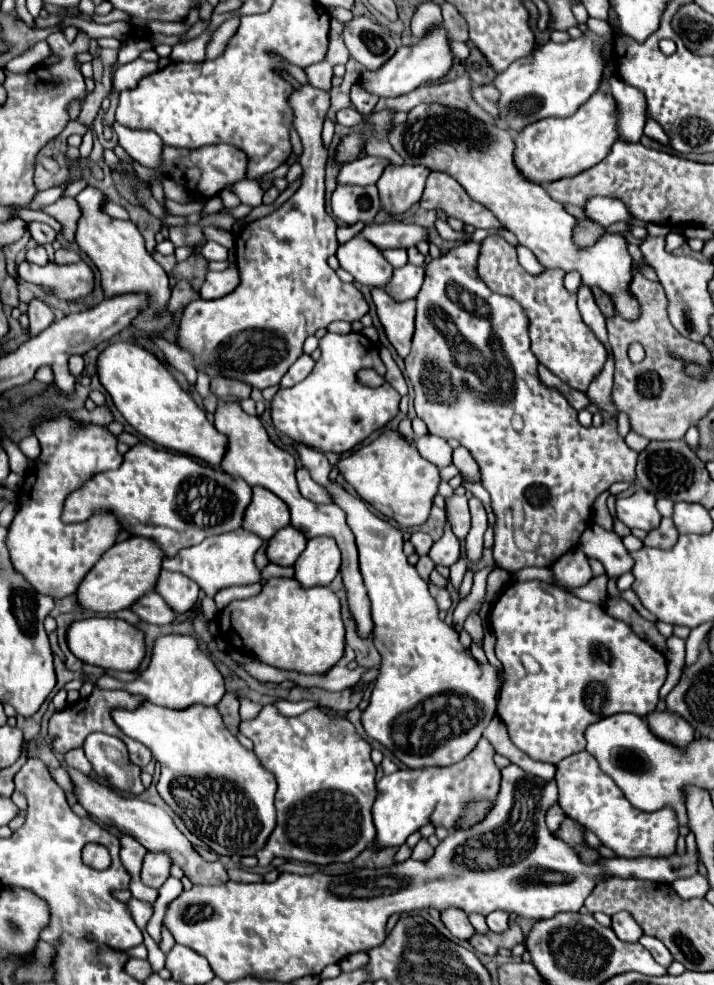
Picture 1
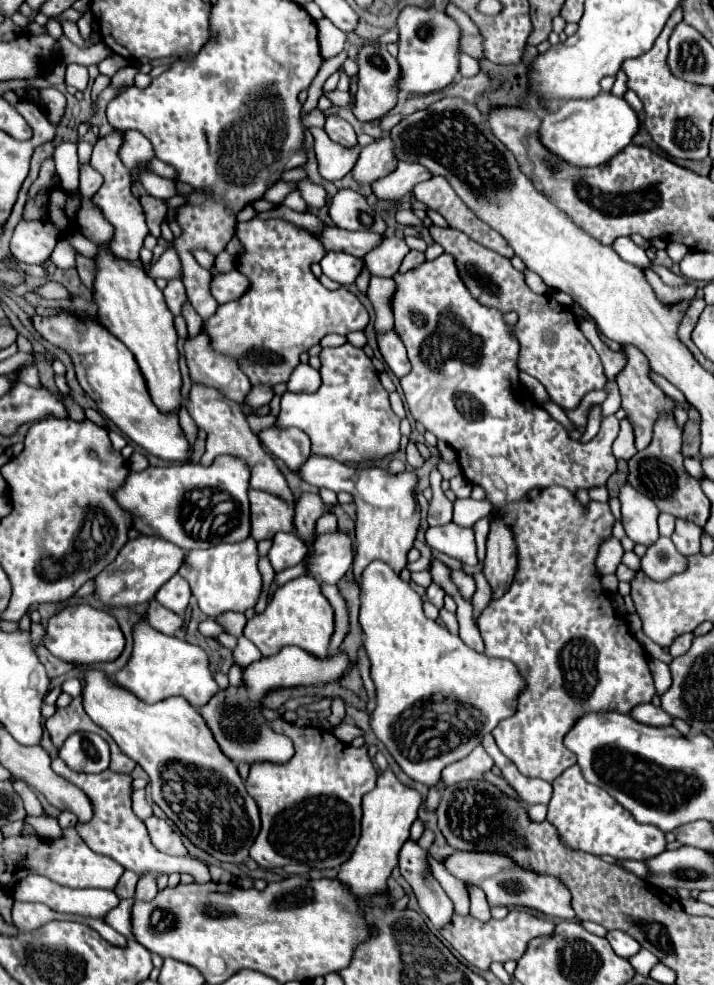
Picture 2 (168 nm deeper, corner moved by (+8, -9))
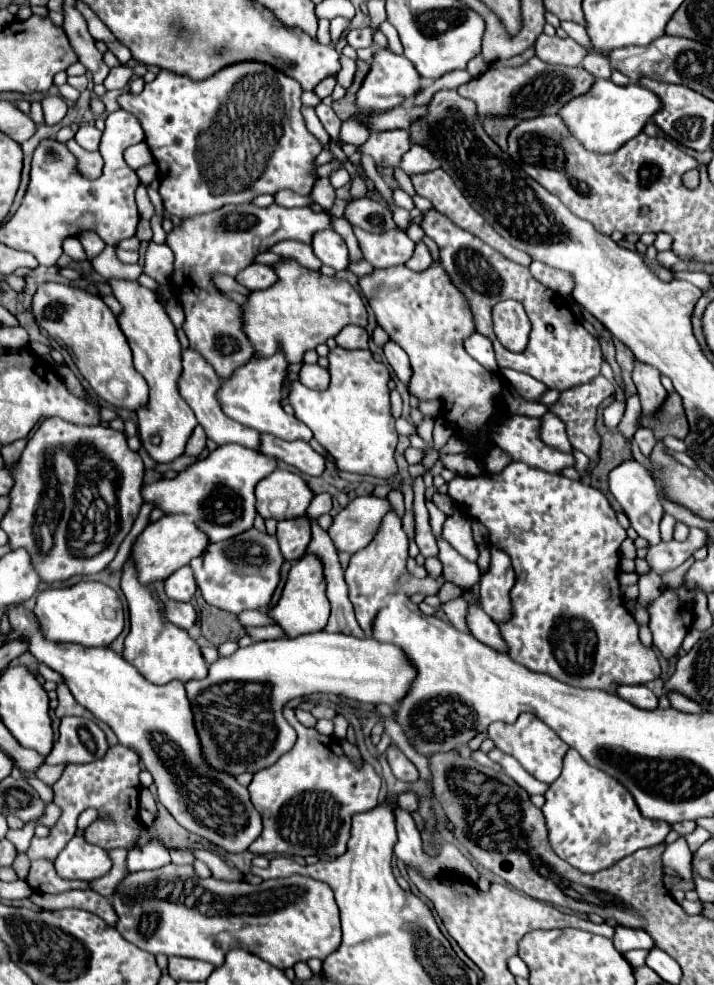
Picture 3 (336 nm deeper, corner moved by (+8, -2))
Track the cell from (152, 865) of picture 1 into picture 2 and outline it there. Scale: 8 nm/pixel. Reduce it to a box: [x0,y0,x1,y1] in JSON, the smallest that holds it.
[52,757,210,939]

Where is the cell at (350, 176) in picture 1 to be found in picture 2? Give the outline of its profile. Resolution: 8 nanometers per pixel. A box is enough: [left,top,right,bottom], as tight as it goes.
[352,137,398,183]

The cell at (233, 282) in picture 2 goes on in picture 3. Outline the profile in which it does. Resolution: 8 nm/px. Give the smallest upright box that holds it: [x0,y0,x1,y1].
[236,264,276,290]

